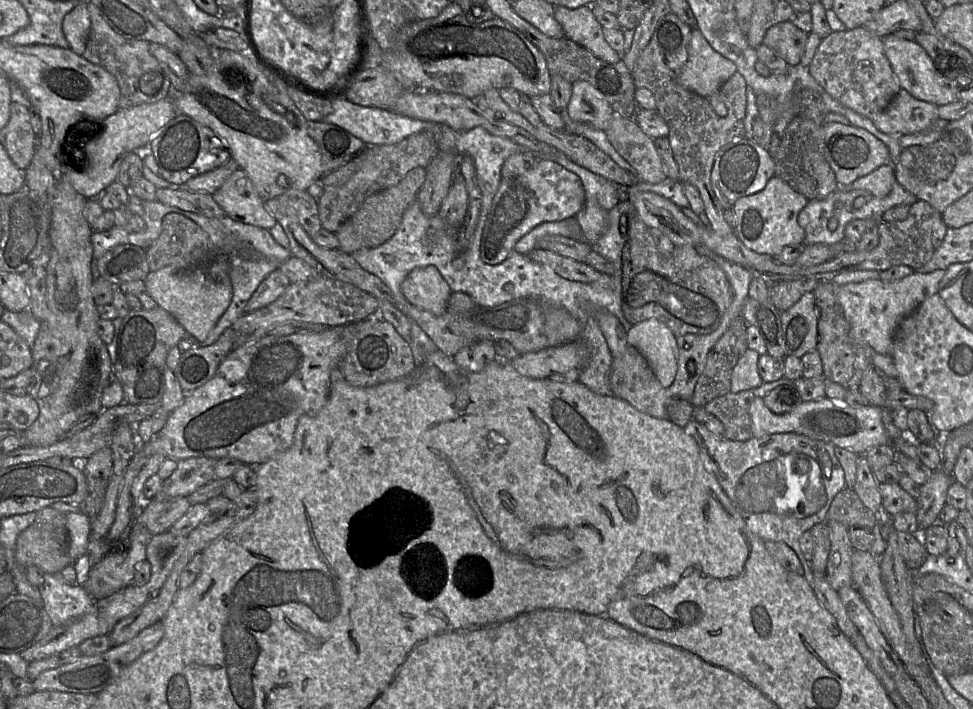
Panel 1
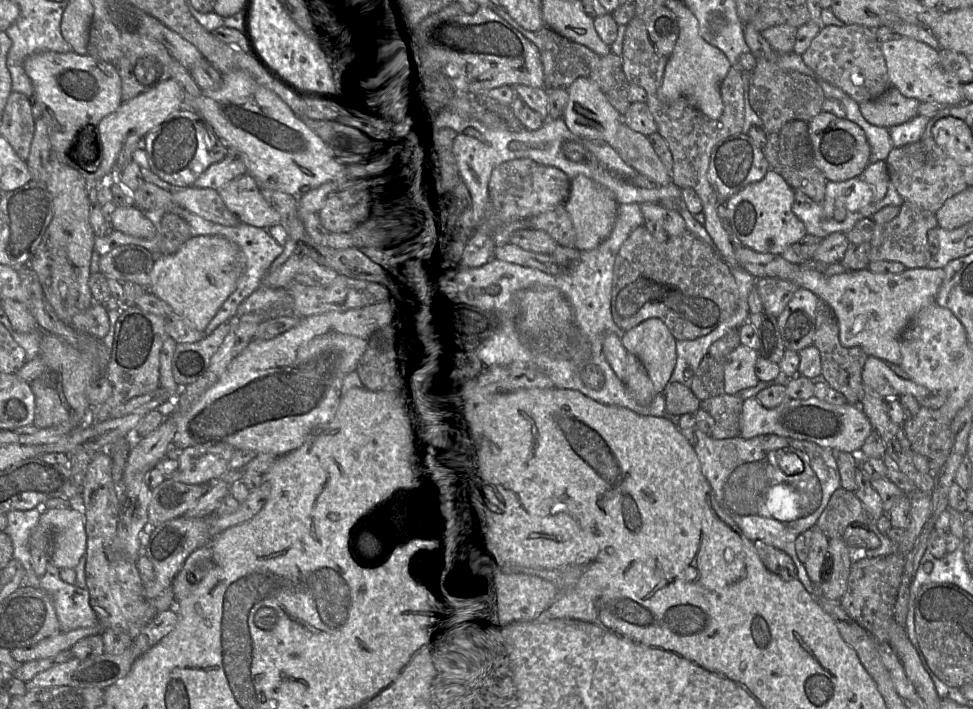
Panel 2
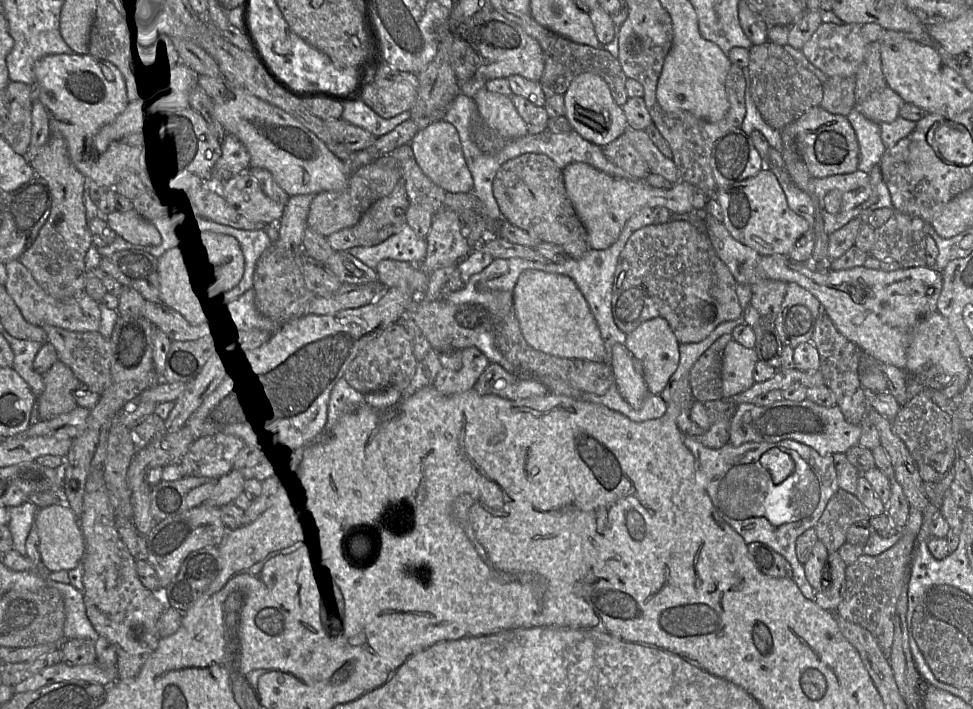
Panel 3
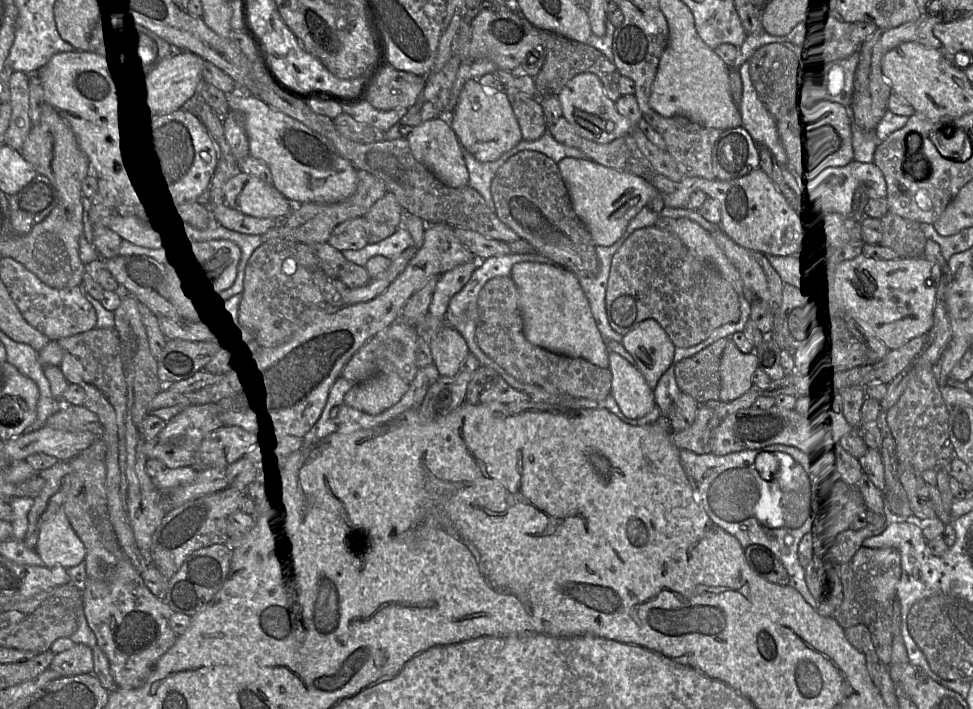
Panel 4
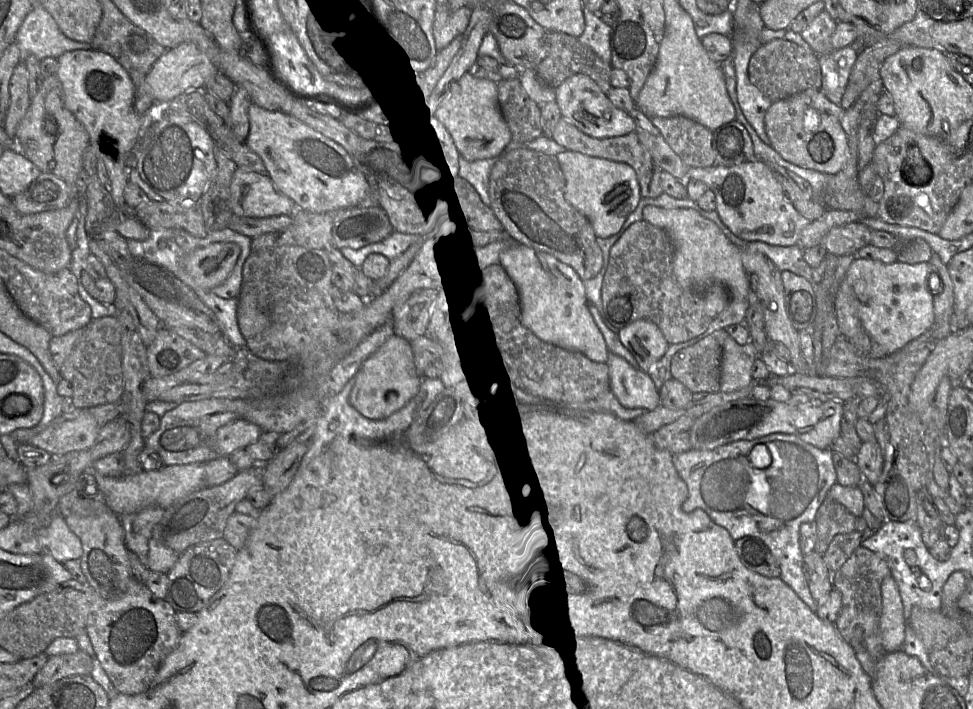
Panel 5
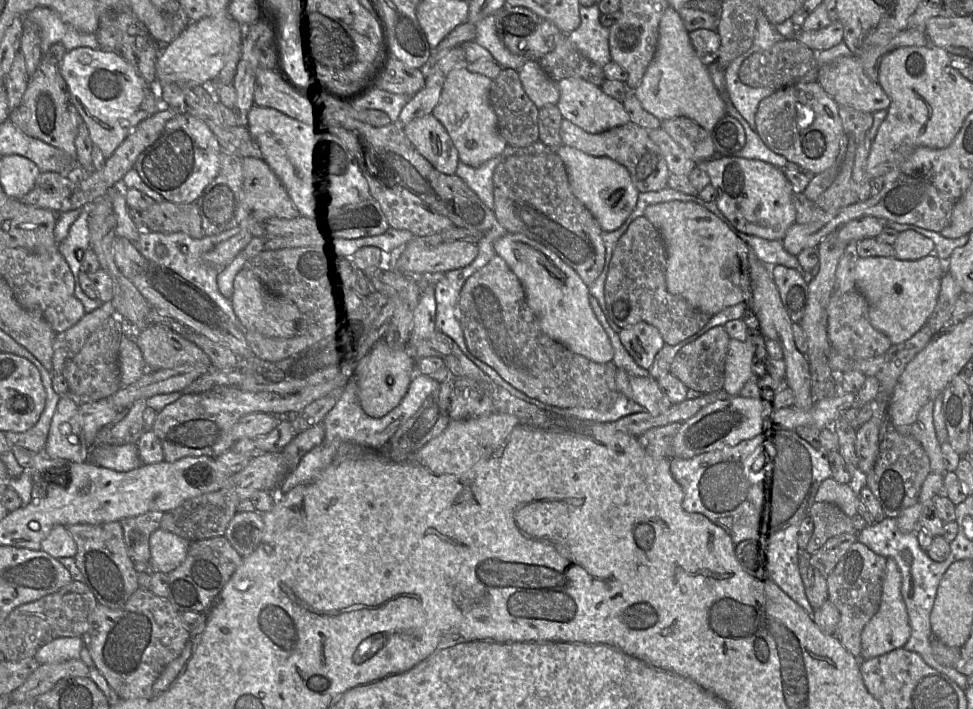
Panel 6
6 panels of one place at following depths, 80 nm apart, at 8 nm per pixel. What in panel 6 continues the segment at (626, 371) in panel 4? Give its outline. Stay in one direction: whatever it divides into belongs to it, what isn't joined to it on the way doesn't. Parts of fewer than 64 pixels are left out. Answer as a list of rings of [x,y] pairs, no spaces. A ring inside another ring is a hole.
[[[617,368],[615,378],[617,391],[644,407],[651,415],[660,415],[672,406],[660,391],[657,380],[651,376],[634,376]]]

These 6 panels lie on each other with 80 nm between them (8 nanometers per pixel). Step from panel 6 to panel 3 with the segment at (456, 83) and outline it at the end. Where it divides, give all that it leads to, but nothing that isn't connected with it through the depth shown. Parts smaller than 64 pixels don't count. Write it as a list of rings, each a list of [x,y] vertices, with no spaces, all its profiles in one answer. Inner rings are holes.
[[[480,88],[473,96],[478,121],[472,131],[476,145],[485,153],[499,152],[509,140],[524,137],[527,128],[509,96]]]

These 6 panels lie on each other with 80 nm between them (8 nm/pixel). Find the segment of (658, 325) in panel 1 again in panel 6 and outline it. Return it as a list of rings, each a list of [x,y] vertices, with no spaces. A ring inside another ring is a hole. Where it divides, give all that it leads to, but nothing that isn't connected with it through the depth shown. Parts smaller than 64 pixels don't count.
[[[638,322],[622,328],[618,335],[622,345],[635,362],[647,370],[656,354],[665,345],[658,329],[646,322]]]

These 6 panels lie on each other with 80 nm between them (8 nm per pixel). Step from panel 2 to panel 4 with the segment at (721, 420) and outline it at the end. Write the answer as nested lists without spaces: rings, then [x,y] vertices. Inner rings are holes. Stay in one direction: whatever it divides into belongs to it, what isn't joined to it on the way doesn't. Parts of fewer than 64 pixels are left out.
[[[700,404],[693,424],[680,432],[672,432],[671,440],[679,450],[690,450],[696,454],[711,453],[713,431],[721,421],[712,409]]]

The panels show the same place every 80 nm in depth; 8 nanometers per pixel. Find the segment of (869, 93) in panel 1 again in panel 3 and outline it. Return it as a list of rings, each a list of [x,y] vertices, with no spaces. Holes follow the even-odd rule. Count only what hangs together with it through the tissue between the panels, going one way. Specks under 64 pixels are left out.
[[[822,22],[804,44],[802,52],[811,64],[829,77],[855,77],[858,68],[864,61],[868,45],[869,42],[861,33],[861,25],[837,25]]]

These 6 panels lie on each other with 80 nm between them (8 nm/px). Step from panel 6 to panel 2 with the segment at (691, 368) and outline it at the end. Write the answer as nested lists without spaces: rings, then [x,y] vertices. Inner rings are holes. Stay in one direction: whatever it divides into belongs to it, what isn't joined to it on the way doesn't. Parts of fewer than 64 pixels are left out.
[[[734,328],[709,347],[693,375],[690,386],[690,390],[699,401],[725,393],[725,365],[731,352],[740,344],[738,328]]]

